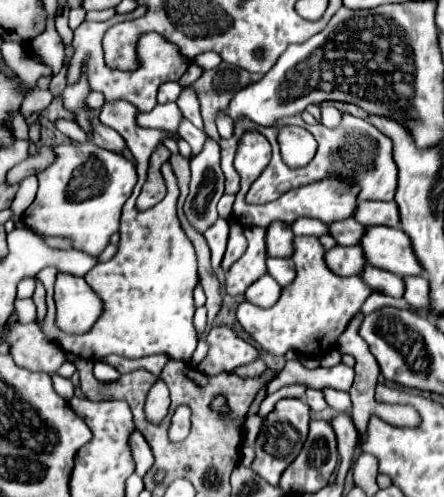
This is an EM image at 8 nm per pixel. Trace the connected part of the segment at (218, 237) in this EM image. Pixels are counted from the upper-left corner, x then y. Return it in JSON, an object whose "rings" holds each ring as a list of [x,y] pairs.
{"rings":[[[219,217],[203,235],[207,239],[207,245],[211,247],[211,263],[213,263],[213,269],[219,269],[221,267],[223,253],[225,253],[227,237],[229,237],[229,225],[227,225],[227,221]]]}

